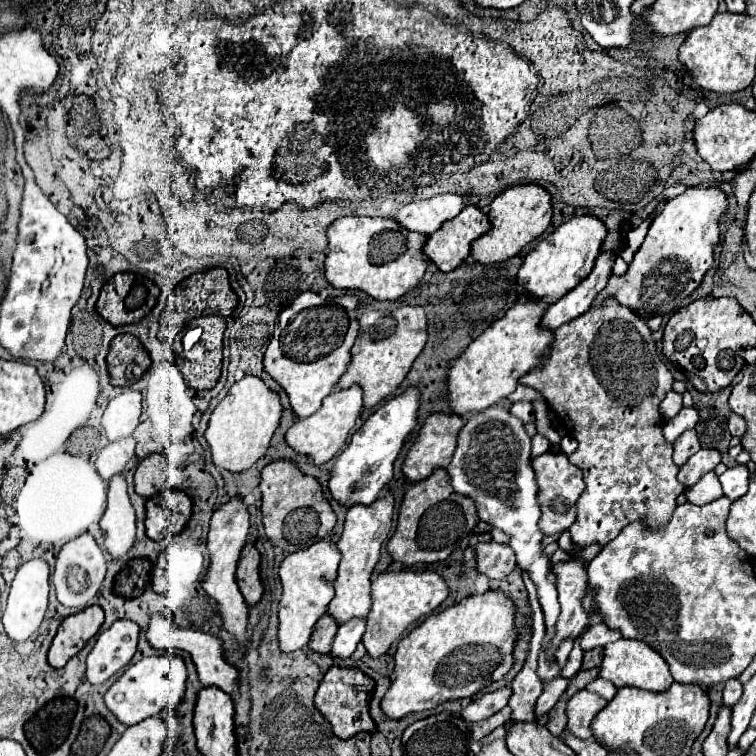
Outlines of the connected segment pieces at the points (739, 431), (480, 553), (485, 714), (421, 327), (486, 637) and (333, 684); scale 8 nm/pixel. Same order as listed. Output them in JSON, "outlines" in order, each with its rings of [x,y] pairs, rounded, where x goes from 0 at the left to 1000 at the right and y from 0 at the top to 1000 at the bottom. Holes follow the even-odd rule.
{"outlines":[[[[975,548],[964,550],[964,571],[967,577],[983,577],[985,574],[985,558]]],[[[631,717],[626,722],[628,728],[628,751],[634,759],[644,762],[647,767],[660,767],[665,759],[676,757],[676,749],[681,749],[681,733],[671,720],[657,717]]],[[[663,910],[657,915],[642,918],[634,926],[623,929],[618,937],[612,937],[610,952],[615,952],[615,955],[631,955],[631,952],[647,950],[655,942],[660,942],[665,934],[671,934],[671,923],[673,921],[676,921],[676,910]]],[[[533,405],[520,413],[480,413],[475,421],[475,444],[470,447],[470,455],[464,460],[464,479],[456,495],[448,500],[446,513],[456,516],[472,508],[480,516],[480,537],[499,537],[525,516],[549,474],[557,468],[565,452],[562,431],[565,421],[557,405]]],[[[663,780],[618,788],[612,796],[567,815],[557,828],[541,836],[522,862],[522,899],[507,923],[507,942],[515,950],[533,950],[546,942],[570,939],[591,926],[623,923],[639,907],[663,899],[679,881],[679,857],[684,847],[681,799]]],[[[440,881],[427,894],[414,931],[427,944],[427,950],[438,958],[438,968],[451,979],[459,979],[459,976],[470,974],[472,968],[493,968],[496,966],[496,958],[491,955],[488,937],[485,937],[491,918],[493,918],[493,899],[488,894],[483,894],[478,886]],[[470,907],[480,907],[480,913],[470,915]]]]}

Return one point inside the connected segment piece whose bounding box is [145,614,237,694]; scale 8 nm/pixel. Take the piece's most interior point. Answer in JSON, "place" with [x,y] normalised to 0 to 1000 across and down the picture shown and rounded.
{"place":[271,860]}

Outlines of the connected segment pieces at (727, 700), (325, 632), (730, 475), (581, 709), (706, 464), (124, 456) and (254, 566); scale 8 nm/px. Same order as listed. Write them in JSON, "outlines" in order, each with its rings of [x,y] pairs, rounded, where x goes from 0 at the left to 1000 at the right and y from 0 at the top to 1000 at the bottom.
{"outlines":[[[[972,897],[967,902],[959,905],[959,913],[956,913],[956,931],[970,937],[978,926],[980,926],[980,918],[983,918],[983,905]]],[[[430,812],[427,817],[422,817],[422,823],[414,831],[411,847],[409,847],[409,860],[422,862],[422,865],[433,865],[438,860],[443,833],[446,833],[446,825],[443,825],[443,820],[438,815]]],[[[970,616],[962,619],[954,630],[951,630],[954,640],[956,640],[956,653],[964,661],[975,661],[988,651],[991,643],[991,622],[988,616]]],[[[766,913],[750,931],[750,950],[753,958],[750,963],[763,974],[763,976],[782,976],[784,966],[782,966],[782,955],[787,950],[787,944],[800,937],[803,926],[795,923],[792,918],[776,915],[776,913]]],[[[925,595],[922,601],[917,601],[898,622],[898,638],[903,643],[917,643],[930,627],[946,622],[946,616],[954,611],[954,601],[946,595]]],[[[168,577],[152,585],[144,585],[128,606],[128,624],[136,635],[144,635],[147,627],[163,624],[171,606],[179,603],[179,579]]],[[[327,717],[324,725],[319,728],[313,757],[311,757],[311,770],[329,802],[343,796],[348,786],[348,775],[343,767],[343,730],[337,728],[332,717]]]]}

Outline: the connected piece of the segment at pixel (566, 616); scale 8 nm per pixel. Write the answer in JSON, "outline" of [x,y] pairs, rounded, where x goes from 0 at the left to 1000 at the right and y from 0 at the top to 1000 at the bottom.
{"outline":[[[758,722],[750,733],[755,741],[731,746],[729,757],[737,762],[737,780],[739,780],[739,799],[742,799],[742,812],[739,812],[739,839],[734,841],[734,849],[729,849],[729,865],[734,865],[739,849],[750,841],[763,844],[776,828],[784,828],[796,823],[795,815],[787,812],[779,815],[771,804],[771,788],[774,788],[774,775],[776,775],[776,759],[774,759],[774,746],[763,738],[769,722]]]}

